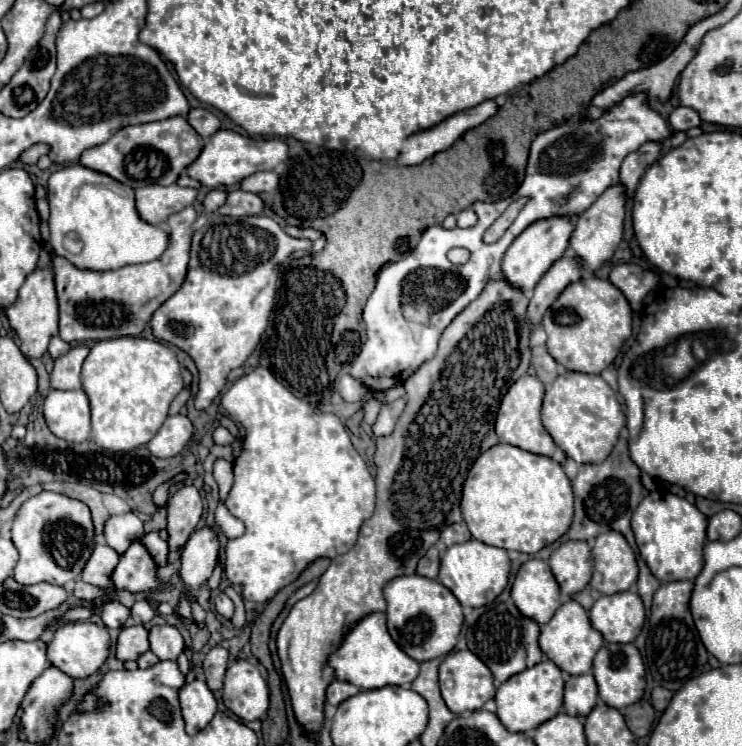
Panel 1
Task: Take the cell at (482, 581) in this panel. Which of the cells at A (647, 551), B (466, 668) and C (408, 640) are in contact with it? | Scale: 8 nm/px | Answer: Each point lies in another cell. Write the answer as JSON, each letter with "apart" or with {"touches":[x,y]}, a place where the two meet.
{"A":"apart","B":"apart","C":{"touches":[451,593]}}

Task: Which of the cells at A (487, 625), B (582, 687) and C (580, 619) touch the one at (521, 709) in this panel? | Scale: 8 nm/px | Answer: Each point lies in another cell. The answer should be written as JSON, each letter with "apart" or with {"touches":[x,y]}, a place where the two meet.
{"A":{"touches":[519,672]},"B":{"touches":[563,692]},"C":{"touches":[555,664]}}

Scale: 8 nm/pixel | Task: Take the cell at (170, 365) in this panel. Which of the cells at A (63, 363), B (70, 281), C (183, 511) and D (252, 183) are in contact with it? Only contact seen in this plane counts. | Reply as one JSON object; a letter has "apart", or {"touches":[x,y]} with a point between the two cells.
{"A":{"touches":[80,368]},"B":{"touches":[118,337]},"C":"apart","D":"apart"}

